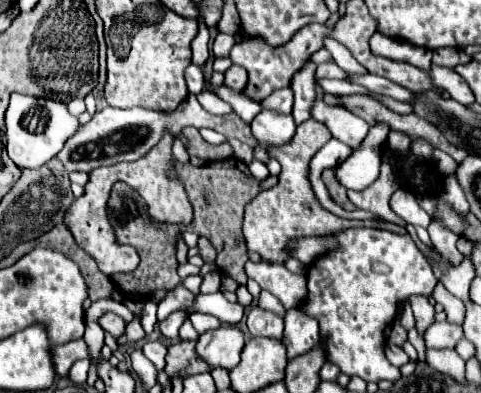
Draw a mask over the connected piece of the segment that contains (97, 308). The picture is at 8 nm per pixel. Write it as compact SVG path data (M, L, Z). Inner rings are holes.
M102 299L96 302L93 302L89 309L85 313L85 322L87 329L87 321L95 321L97 323L98 319L105 312L115 312L115 314L123 317L126 323L129 323L133 319L133 314L125 305L120 302L116 302L111 299Z

